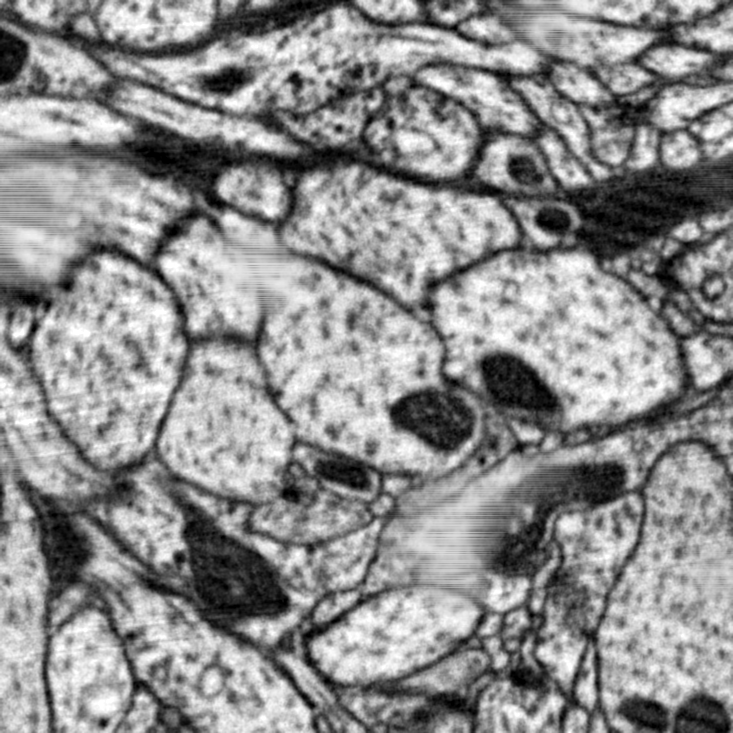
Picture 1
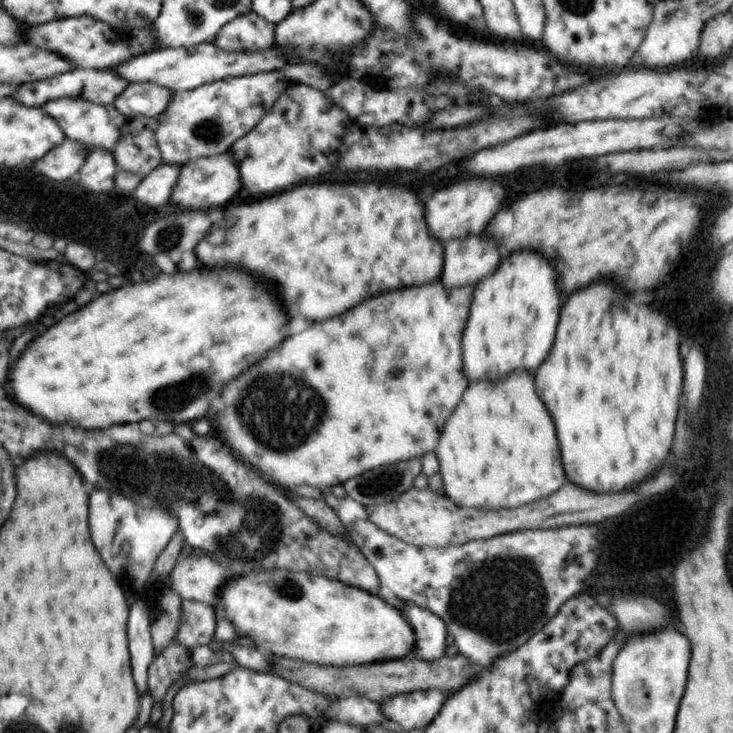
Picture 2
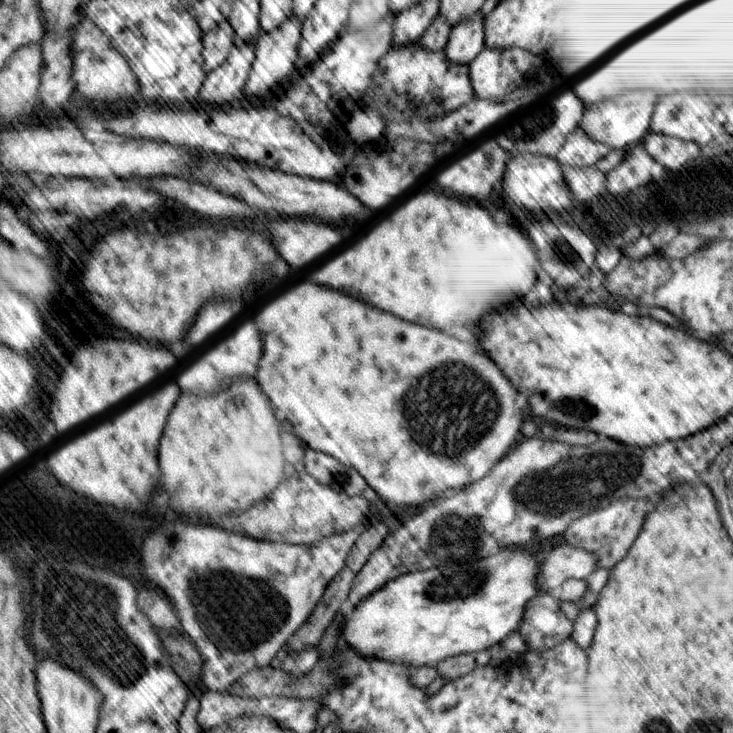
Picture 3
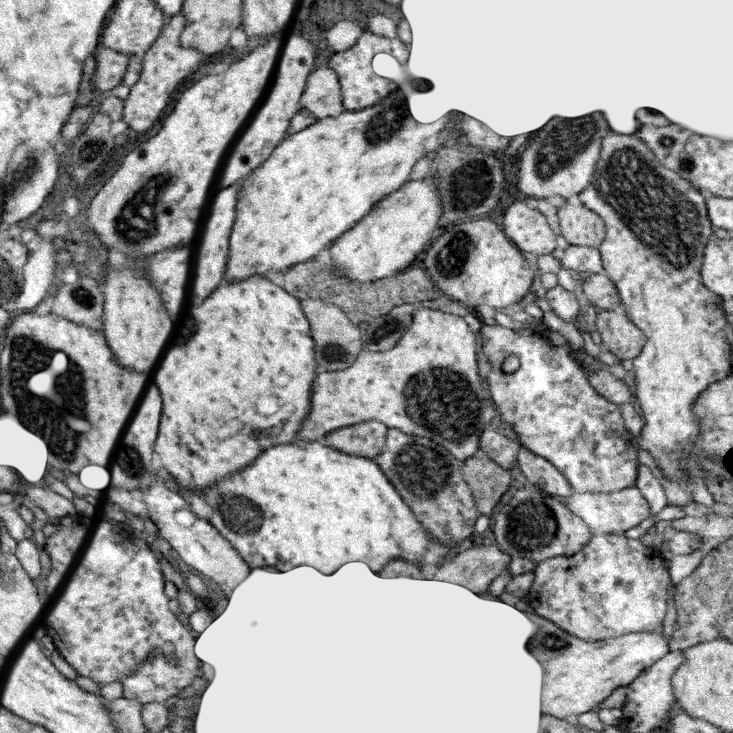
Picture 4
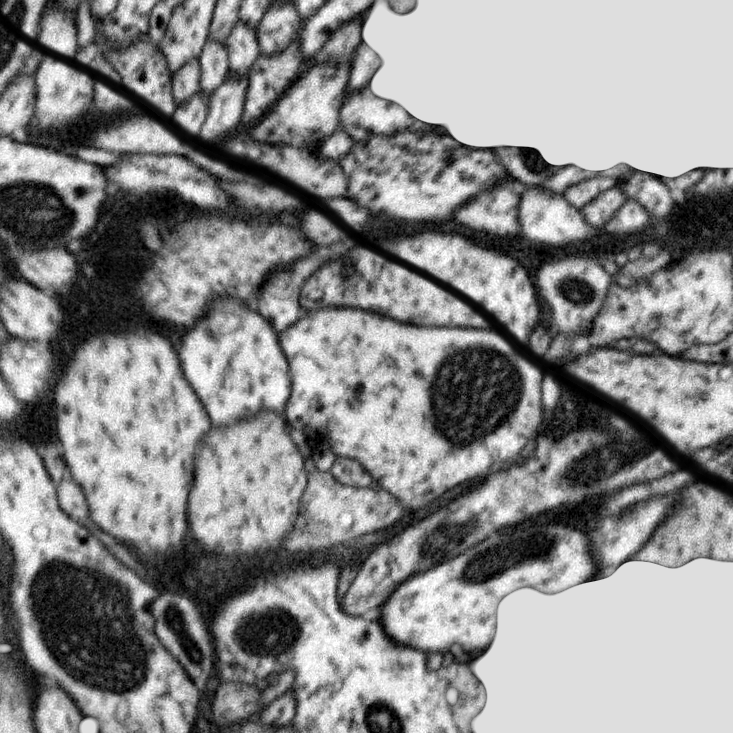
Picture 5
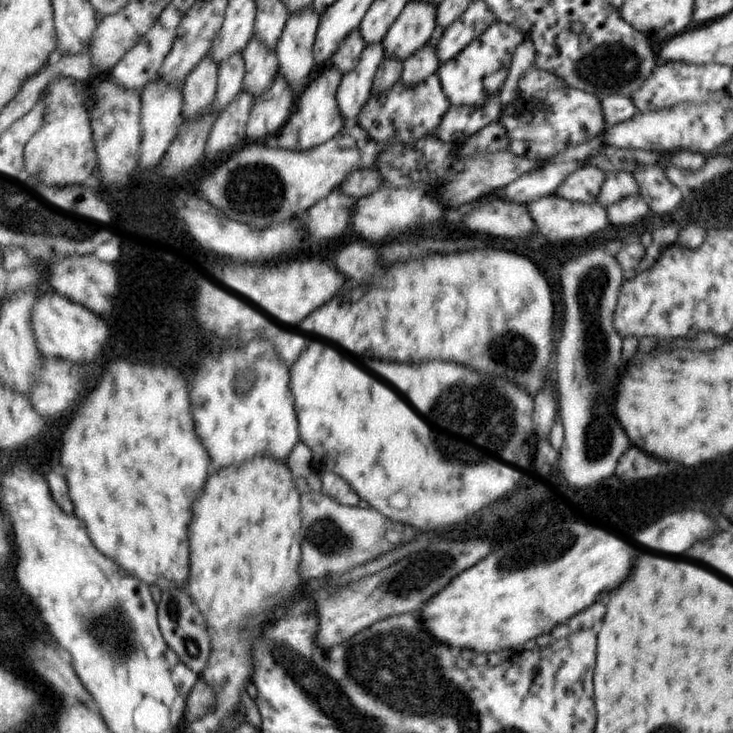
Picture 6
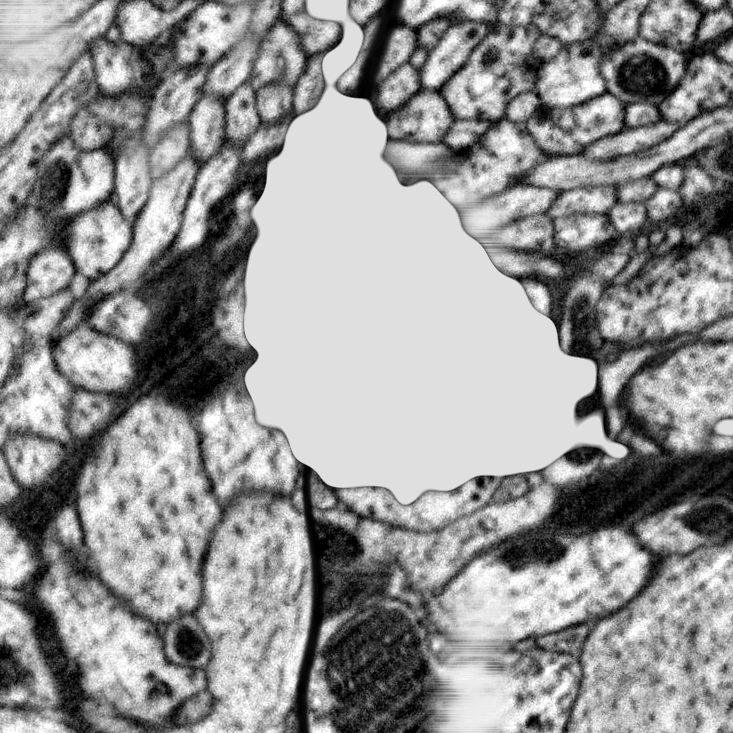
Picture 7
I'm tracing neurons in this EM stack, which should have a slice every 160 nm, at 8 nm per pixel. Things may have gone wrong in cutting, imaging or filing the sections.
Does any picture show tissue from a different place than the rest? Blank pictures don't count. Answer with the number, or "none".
4

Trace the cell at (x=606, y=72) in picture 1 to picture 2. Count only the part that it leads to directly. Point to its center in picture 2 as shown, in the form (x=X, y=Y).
(x=103, y=86)

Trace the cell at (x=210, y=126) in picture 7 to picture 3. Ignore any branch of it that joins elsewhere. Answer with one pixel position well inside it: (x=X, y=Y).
(x=218, y=43)

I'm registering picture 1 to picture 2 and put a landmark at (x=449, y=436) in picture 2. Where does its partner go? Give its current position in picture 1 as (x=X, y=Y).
(x=278, y=435)

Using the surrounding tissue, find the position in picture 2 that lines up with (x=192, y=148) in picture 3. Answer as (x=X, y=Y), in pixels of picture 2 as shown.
(x=553, y=132)

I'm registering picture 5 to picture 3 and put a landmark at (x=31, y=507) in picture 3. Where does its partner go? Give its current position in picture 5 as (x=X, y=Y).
(x=54, y=525)

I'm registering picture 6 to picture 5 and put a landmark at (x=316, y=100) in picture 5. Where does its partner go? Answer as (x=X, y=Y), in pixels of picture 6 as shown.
(x=331, y=80)

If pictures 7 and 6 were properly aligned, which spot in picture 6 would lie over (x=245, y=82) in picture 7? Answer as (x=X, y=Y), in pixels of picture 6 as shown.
(x=229, y=80)

